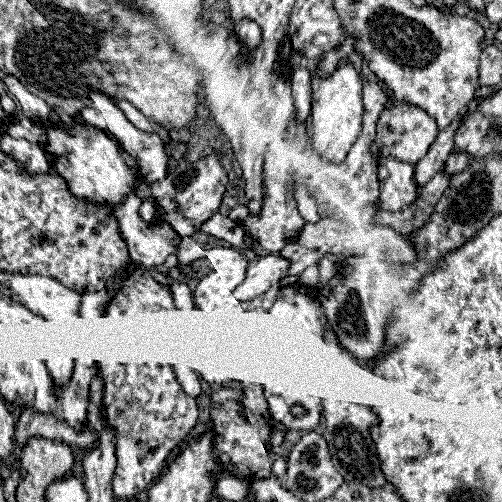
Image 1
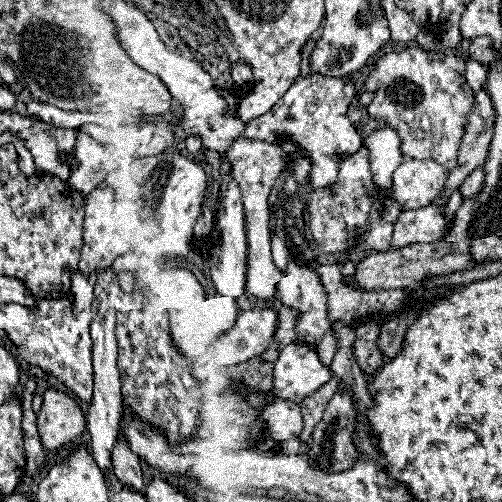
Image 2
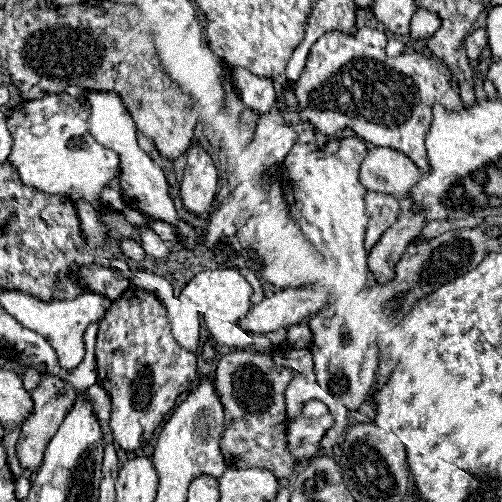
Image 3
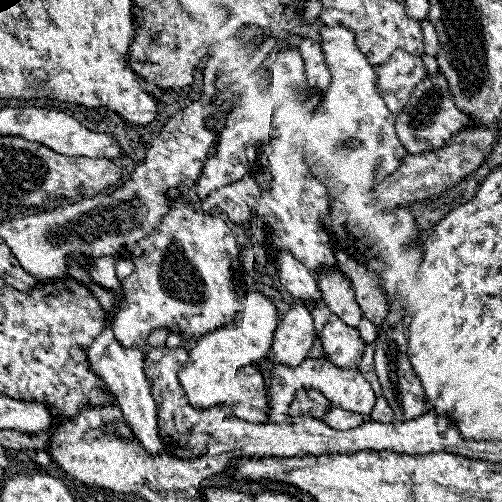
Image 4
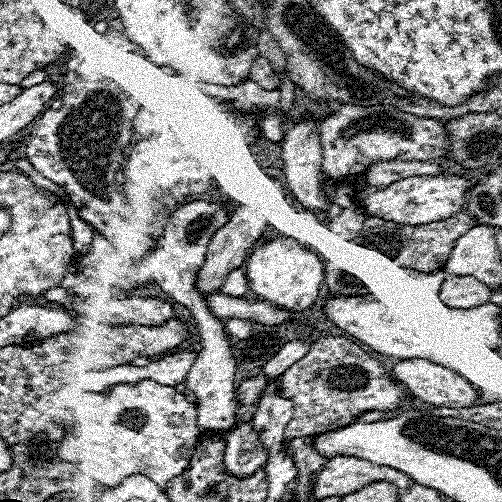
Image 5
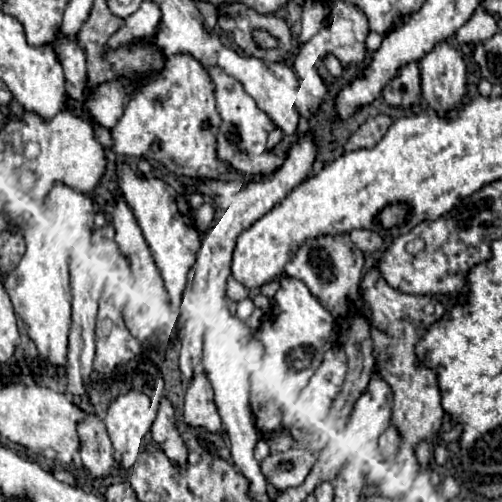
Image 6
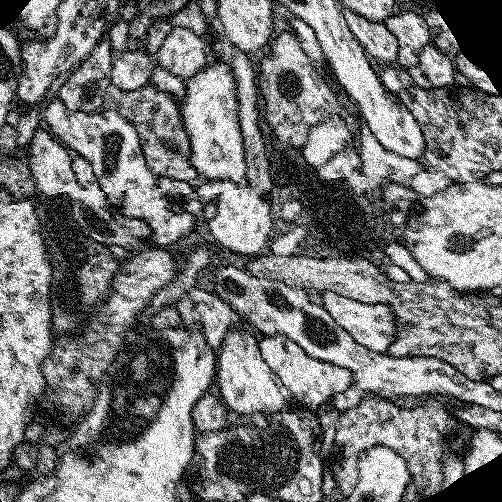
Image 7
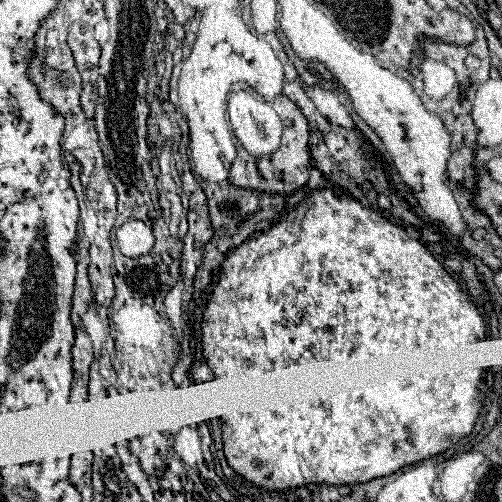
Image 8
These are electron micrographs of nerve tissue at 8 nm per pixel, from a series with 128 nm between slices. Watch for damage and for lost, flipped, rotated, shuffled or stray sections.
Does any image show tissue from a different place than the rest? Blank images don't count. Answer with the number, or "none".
8

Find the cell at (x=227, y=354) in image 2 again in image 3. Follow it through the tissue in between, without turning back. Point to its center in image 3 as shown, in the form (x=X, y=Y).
(x=288, y=307)

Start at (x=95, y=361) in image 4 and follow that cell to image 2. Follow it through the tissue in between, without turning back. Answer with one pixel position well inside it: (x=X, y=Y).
(x=106, y=410)

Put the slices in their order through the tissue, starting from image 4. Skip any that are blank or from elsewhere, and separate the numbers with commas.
4, 2, 1, 3, 5, 7, 6

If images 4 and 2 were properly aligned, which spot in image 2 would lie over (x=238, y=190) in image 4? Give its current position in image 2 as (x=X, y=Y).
(x=251, y=163)

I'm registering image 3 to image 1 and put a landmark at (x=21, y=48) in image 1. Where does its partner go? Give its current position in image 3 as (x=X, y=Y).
(x=28, y=42)

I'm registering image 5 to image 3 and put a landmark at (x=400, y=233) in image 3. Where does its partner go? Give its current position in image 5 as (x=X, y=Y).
(x=257, y=57)

